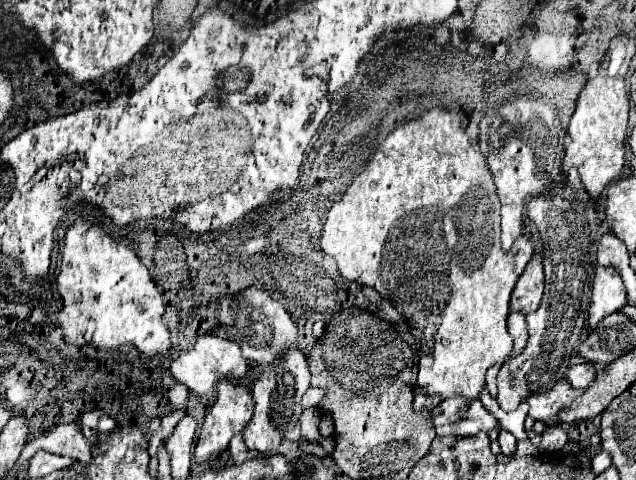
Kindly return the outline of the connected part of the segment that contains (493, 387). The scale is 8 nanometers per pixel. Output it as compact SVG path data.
M496 364L495 366L492 366L486 373L486 386L489 390L489 393L492 397L496 397L498 393L497 388L497 375L499 373L501 366Z

